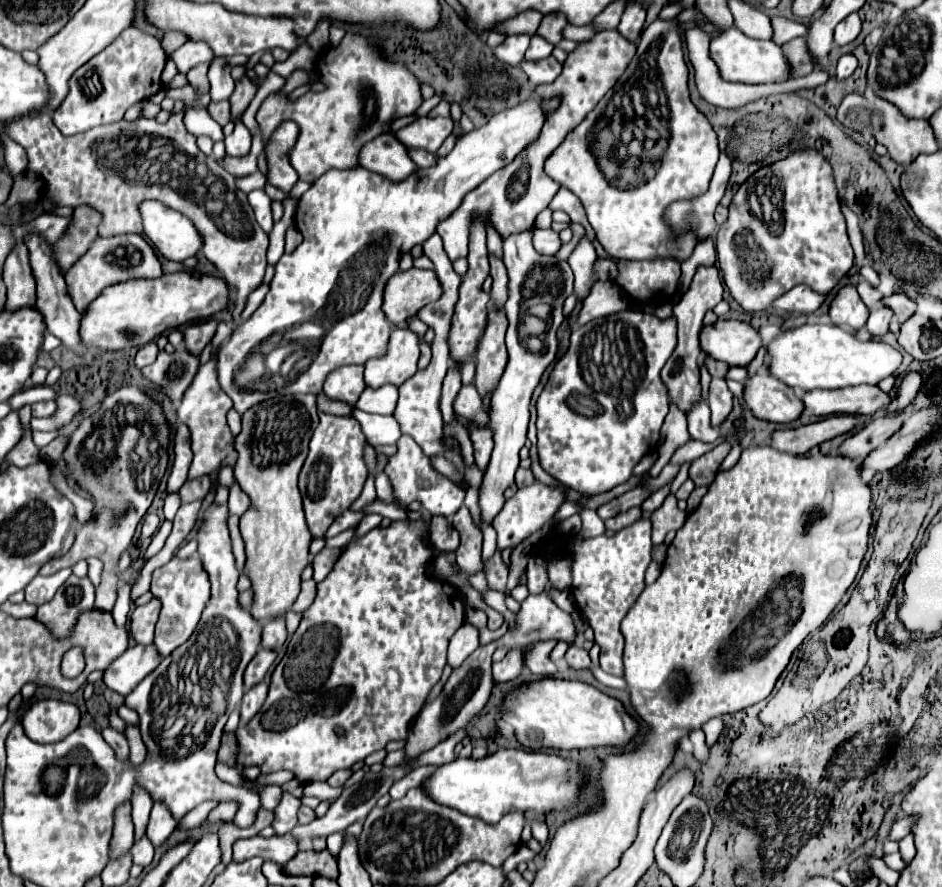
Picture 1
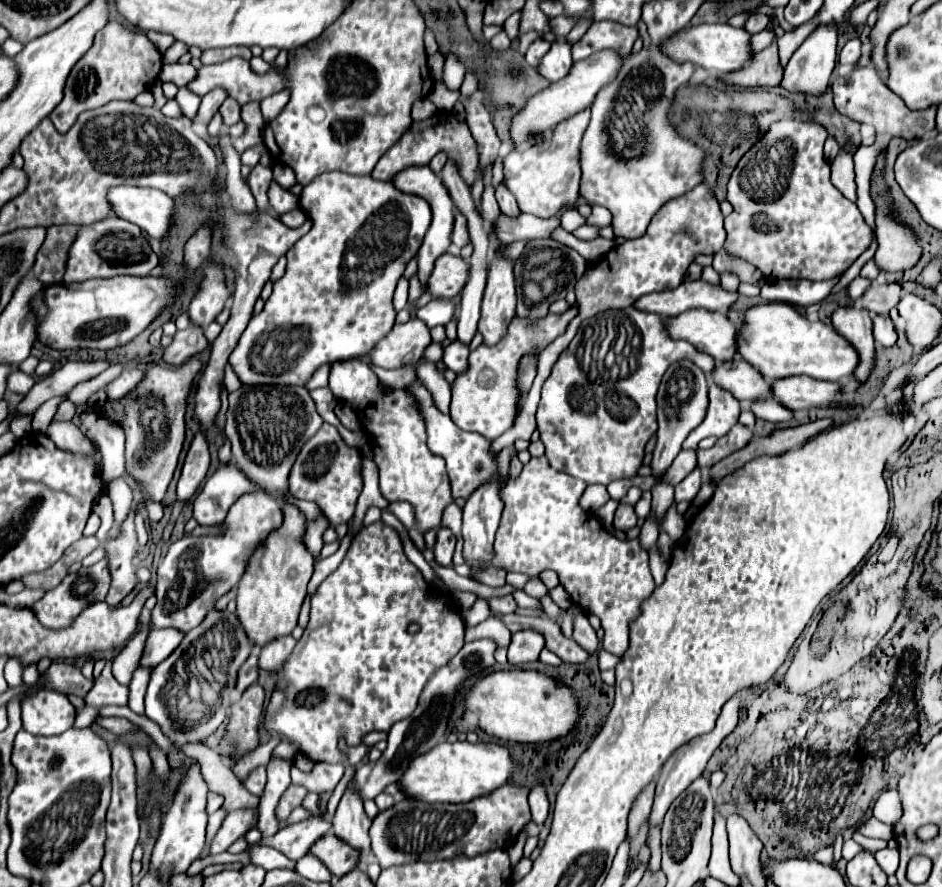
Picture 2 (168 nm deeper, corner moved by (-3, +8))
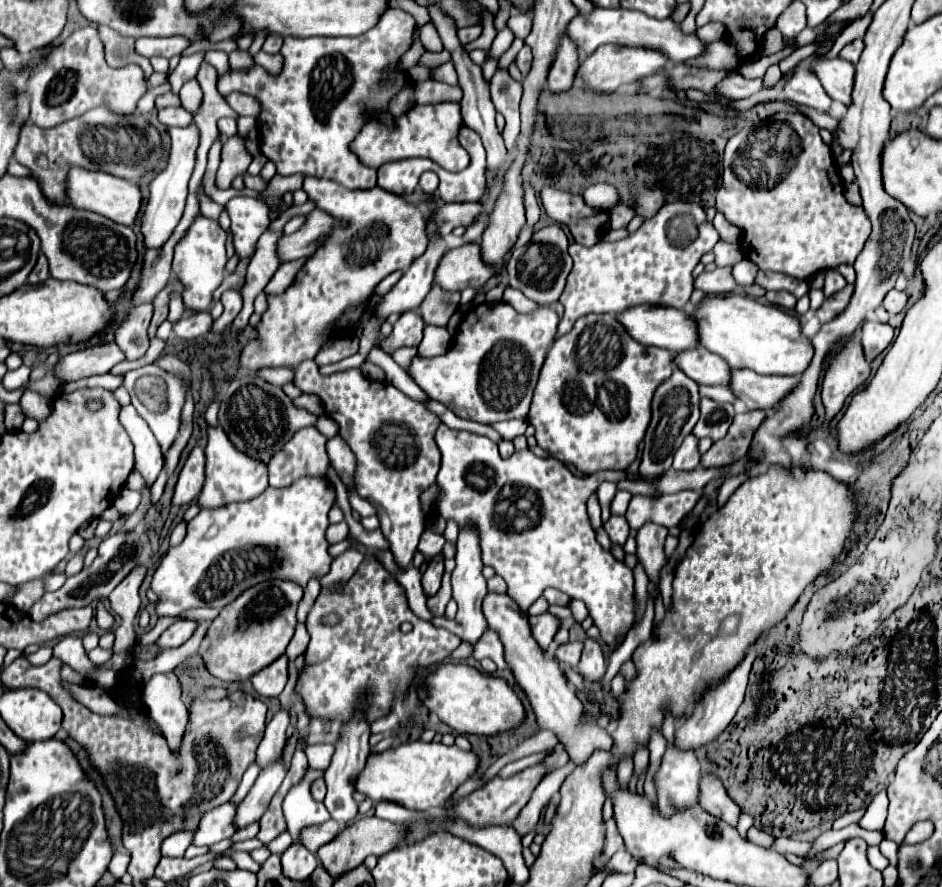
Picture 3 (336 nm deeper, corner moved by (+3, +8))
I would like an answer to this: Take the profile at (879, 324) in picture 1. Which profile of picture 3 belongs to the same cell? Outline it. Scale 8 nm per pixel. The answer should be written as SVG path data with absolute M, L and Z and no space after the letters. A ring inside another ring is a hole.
M865 321L863 323L863 335L861 343L865 349L865 357L873 361L893 339L893 327L889 323L879 321Z

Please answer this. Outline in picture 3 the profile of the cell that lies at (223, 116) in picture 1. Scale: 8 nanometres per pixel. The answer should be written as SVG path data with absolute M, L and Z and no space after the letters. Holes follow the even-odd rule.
M231 117L219 119L217 125L219 125L219 133L223 133L225 137L231 137L231 135L237 133L237 123L235 123L235 119L231 119Z

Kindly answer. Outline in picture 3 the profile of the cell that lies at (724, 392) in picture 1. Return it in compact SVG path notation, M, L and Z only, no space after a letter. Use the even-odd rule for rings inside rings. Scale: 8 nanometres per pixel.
M709 397L701 399L701 417L693 429L697 439L709 437L713 441L725 437L731 421L733 421L733 405L731 403L717 403Z

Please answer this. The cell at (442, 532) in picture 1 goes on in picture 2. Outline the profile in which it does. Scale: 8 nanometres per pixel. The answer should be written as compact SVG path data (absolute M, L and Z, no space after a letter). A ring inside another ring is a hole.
M439 529L437 535L437 543L435 543L435 563L439 563L441 567L451 567L451 557L455 551L455 537L449 529Z

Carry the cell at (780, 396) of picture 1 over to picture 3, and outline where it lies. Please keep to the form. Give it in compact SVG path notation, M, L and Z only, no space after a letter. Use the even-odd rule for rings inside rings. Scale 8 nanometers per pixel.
M705 347L681 351L675 357L677 369L685 371L693 381L699 385L727 385L731 383L731 367L727 367L727 361Z

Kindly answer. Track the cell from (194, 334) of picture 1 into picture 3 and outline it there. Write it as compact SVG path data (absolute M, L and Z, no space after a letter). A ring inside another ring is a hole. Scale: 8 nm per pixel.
M203 215L195 219L195 223L189 227L187 235L177 243L175 247L175 259L173 259L173 273L183 283L183 303L187 309L201 313L207 311L213 305L213 293L223 283L225 277L225 239L227 233L219 227L217 221L211 221Z

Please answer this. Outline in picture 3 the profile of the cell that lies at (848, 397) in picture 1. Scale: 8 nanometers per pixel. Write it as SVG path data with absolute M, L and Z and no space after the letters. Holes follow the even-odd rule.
M733 369L731 389L747 409L771 409L799 385L799 377L759 375L749 369Z

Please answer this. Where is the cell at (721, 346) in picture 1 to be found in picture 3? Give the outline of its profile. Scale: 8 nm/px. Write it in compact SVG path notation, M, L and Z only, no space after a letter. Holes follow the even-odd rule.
M631 307L619 315L619 321L627 327L629 335L643 345L661 347L667 351L687 351L687 347L699 347L699 331L695 329L695 319L691 313L673 307Z

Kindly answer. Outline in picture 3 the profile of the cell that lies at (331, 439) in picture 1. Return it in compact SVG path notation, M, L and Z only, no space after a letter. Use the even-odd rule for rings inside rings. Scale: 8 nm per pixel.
M305 427L305 429L297 431L293 435L293 439L281 451L277 451L271 457L271 461L267 465L269 467L269 485L283 489L283 487L289 487L291 483L295 483L295 479L301 479L301 477L321 477L333 489L335 485L327 475L331 463L329 463L329 455L327 455L325 445L327 445L327 437L323 433L319 433L317 427Z

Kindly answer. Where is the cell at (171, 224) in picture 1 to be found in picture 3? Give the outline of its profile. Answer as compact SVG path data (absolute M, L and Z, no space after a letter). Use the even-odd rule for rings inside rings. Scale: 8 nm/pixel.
M71 167L69 171L69 177L67 177L67 197L71 201L73 207L83 207L87 211L93 211L93 213L99 213L115 223L121 223L121 225L127 225L127 227L133 227L137 215L139 215L139 209L141 209L141 189L127 181L127 179L119 179L115 175L109 175L109 173L103 173L103 171L87 171L87 169L81 169L81 167Z

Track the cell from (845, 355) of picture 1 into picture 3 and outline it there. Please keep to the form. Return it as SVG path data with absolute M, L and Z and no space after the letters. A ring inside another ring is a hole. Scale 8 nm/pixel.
M749 295L707 297L693 313L701 345L721 355L733 369L753 369L763 375L801 375L811 365L815 351L811 339L801 333L795 313L761 303Z

